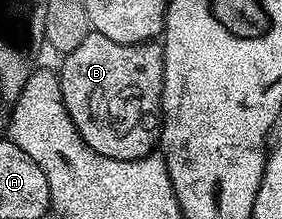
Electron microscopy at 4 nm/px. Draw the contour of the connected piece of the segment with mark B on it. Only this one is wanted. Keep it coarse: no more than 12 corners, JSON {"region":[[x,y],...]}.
{"region":[[89,30],[58,67],[82,141],[160,142],[164,48]]}

